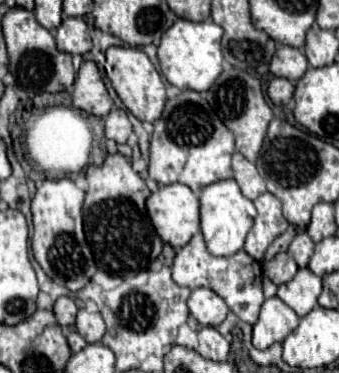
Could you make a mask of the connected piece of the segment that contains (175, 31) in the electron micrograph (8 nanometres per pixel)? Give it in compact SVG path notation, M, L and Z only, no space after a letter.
M177 20L163 36L159 44L159 64L163 76L181 90L195 90L205 92L213 86L217 76L221 74L221 26L213 24L213 20L205 22L189 22L189 20Z

